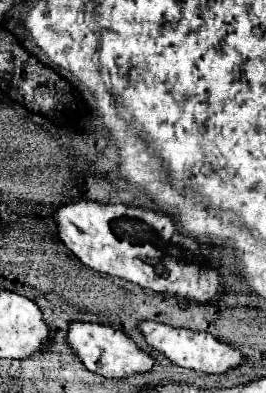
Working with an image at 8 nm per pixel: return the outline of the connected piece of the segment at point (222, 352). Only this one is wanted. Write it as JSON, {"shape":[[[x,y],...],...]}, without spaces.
{"shape":[[[142,322],[140,330],[152,348],[166,354],[168,360],[172,360],[174,364],[188,368],[188,370],[196,370],[196,372],[204,372],[204,374],[224,374],[228,370],[242,366],[242,362],[244,362],[244,354],[240,350],[218,342],[208,332],[192,332],[192,330],[184,330],[184,328],[172,328],[172,326],[158,324],[158,322]]]}

